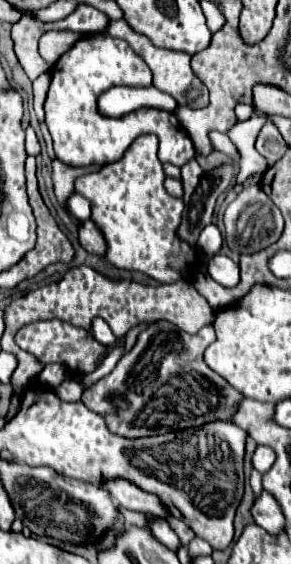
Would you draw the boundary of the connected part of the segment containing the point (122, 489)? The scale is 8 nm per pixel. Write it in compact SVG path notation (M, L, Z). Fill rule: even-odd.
M115 477L111 481L105 479L101 483L101 487L105 487L109 491L115 505L125 505L127 509L149 513L155 517L167 517L169 515L167 507L163 505L163 501L155 493L143 491L141 487L137 487L129 479L123 479L123 477Z

